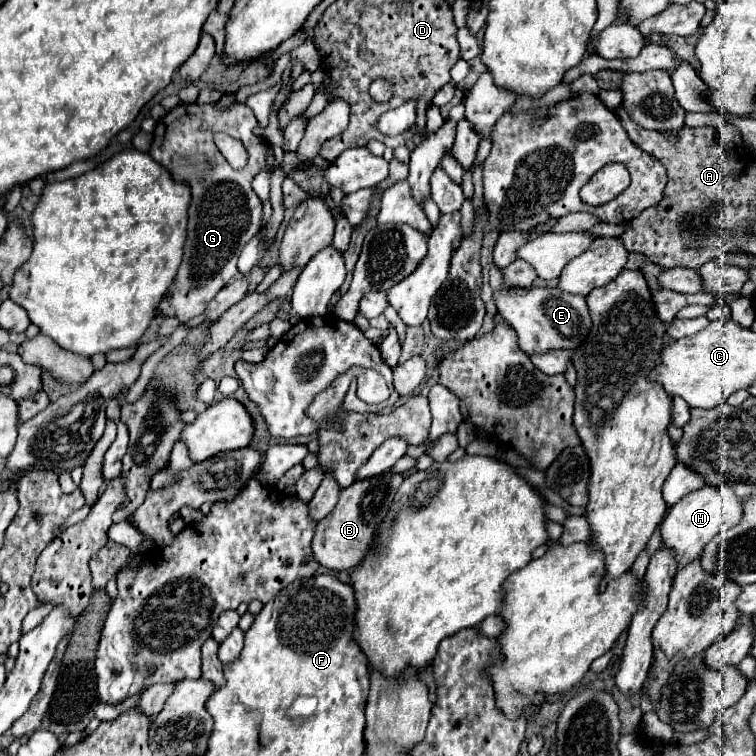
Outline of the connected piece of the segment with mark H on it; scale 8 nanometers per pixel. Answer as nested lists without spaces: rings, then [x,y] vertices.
[[[702,485],[700,489],[696,489],[694,493],[688,493],[668,509],[668,515],[662,521],[662,543],[676,553],[680,567],[684,567],[688,561],[696,559],[702,553],[704,545],[716,533],[738,525],[740,519],[742,519],[742,501],[732,487]]]

